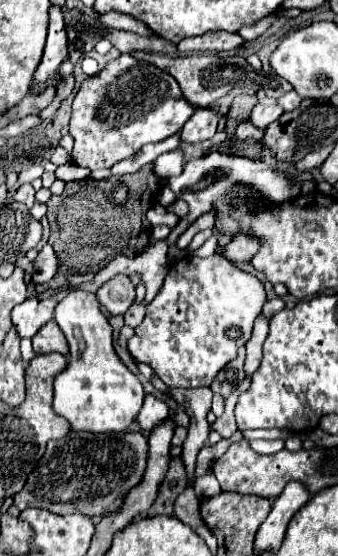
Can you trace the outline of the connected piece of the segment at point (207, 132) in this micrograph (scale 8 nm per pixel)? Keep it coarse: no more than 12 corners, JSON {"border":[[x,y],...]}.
{"border":[[196,107],[184,123],[180,139],[186,143],[210,139],[220,115]]}

